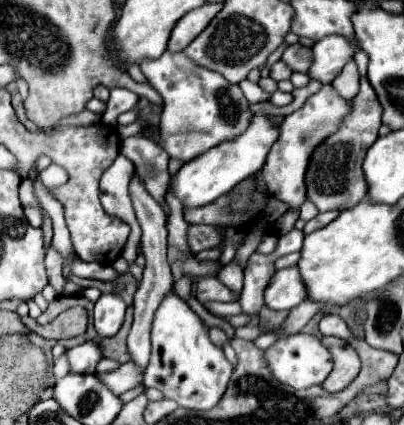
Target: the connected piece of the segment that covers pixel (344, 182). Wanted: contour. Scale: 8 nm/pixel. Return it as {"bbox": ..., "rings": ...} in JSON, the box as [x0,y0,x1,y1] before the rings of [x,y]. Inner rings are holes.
{"bbox":[307,78,381,212],"rings":[[[361,78],[361,86],[357,96],[353,98],[353,110],[345,118],[339,132],[329,136],[311,156],[309,168],[307,168],[307,198],[319,208],[319,212],[327,210],[343,210],[351,208],[351,204],[365,198],[365,180],[361,172],[361,180],[357,176],[357,158],[361,154],[361,162],[365,158],[367,148],[377,140],[377,130],[381,126],[381,104],[377,100],[375,90],[371,88],[367,78]],[[361,194],[361,198],[357,198]]]}

